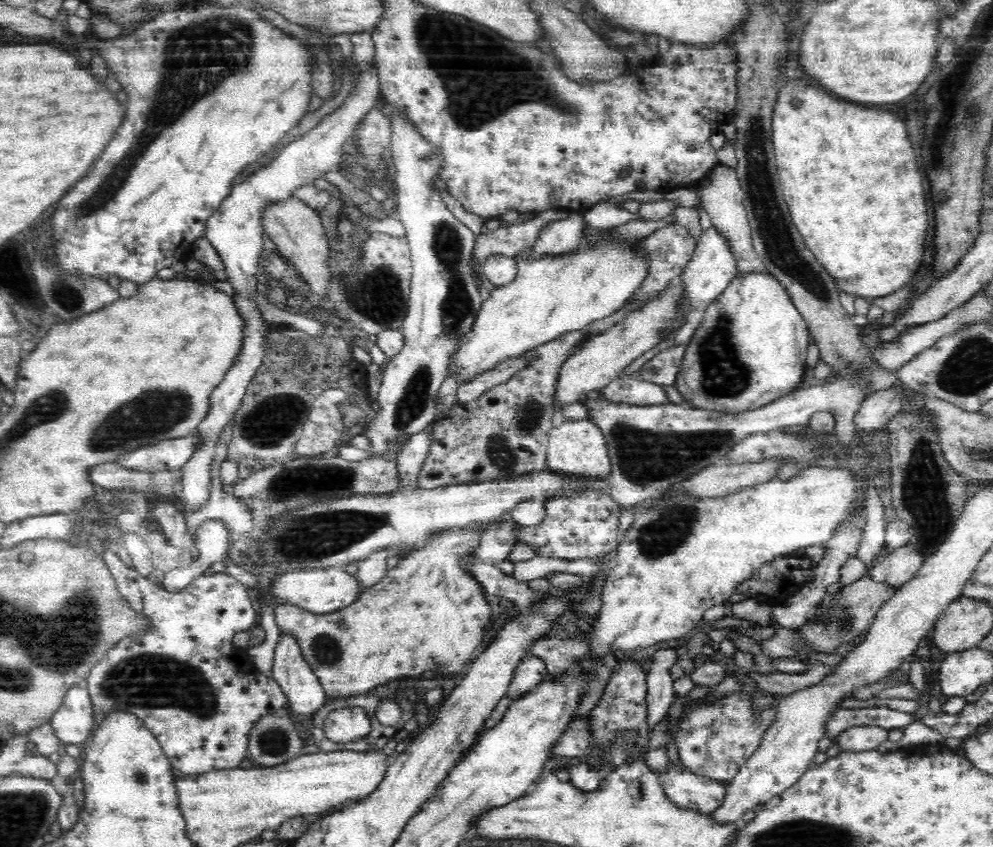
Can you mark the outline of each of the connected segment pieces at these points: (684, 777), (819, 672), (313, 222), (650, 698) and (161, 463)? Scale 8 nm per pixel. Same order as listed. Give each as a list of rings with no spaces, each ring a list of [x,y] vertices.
[[[672,757],[669,758],[666,772],[657,774],[657,777],[661,781],[668,800],[674,800],[678,808],[690,808],[700,813],[711,813],[721,806],[726,796],[726,785],[718,784],[718,781],[710,777],[691,773],[682,766],[682,761],[677,761]]]
[[[816,665],[810,667],[807,671],[798,673],[784,673],[774,671],[770,674],[754,673],[751,670],[743,671],[757,682],[757,686],[761,687],[772,695],[785,696],[808,688],[809,686],[821,683],[821,680],[831,675],[833,668],[830,666]]]
[[[296,197],[274,200],[262,212],[262,221],[265,232],[276,244],[277,251],[301,272],[301,276],[304,276],[306,284],[310,285],[313,292],[323,296],[326,293],[326,280],[330,280],[330,268],[326,261],[330,251],[318,211]]]
[[[662,648],[653,656],[652,665],[647,672],[647,697],[645,699],[648,703],[647,725],[650,732],[660,720],[671,714],[673,707],[677,704],[669,671],[676,660],[675,648]]]
[[[192,434],[184,438],[152,443],[149,447],[138,448],[136,452],[126,452],[120,459],[114,460],[116,465],[130,470],[158,473],[179,470],[198,450],[202,443],[202,435]]]

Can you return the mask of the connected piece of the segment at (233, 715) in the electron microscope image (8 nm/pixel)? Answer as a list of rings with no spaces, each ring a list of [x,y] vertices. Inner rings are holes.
[[[116,548],[106,550],[104,553],[104,562],[108,566],[110,573],[116,581],[118,590],[123,598],[126,600],[130,608],[134,609],[136,613],[140,613],[148,619],[148,632],[142,632],[142,634],[134,634],[134,636],[126,636],[122,638],[114,648],[110,649],[102,660],[99,660],[89,672],[89,675],[84,680],[84,687],[89,692],[94,706],[93,713],[95,714],[96,724],[94,730],[97,727],[99,721],[102,721],[108,712],[127,712],[137,716],[145,725],[149,728],[156,737],[156,740],[160,743],[160,748],[166,753],[166,758],[170,761],[170,766],[177,774],[199,774],[204,772],[210,772],[212,770],[224,770],[232,769],[240,766],[242,760],[248,758],[248,734],[252,730],[252,726],[262,719],[263,716],[268,716],[272,712],[289,708],[289,701],[286,699],[285,692],[281,689],[281,686],[272,678],[261,675],[260,672],[252,665],[244,666],[240,665],[235,656],[232,656],[232,650],[235,648],[232,644],[232,638],[236,632],[241,630],[247,631],[255,621],[258,621],[258,609],[255,604],[255,600],[248,598],[248,589],[240,581],[236,580],[234,576],[225,573],[219,574],[202,574],[197,576],[192,584],[183,588],[180,592],[168,592],[160,584],[155,585],[147,577],[142,577],[134,568],[128,568],[116,554]]]

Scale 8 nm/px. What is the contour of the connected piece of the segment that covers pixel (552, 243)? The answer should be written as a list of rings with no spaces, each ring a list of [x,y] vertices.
[[[564,213],[558,221],[540,230],[533,243],[531,259],[558,256],[559,253],[574,252],[582,240],[585,221],[578,213]]]

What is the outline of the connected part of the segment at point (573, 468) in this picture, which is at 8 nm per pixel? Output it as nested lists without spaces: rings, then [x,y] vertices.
[[[566,420],[558,428],[552,428],[547,445],[547,469],[555,475],[570,475],[572,479],[606,480],[611,474],[611,459],[608,453],[606,438],[591,420]]]

